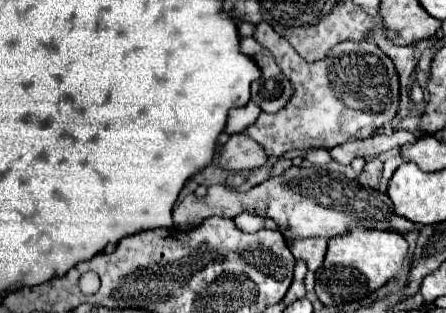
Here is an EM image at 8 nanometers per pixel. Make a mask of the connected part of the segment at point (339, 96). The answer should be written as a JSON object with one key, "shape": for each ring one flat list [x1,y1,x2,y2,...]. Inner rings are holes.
{"shape":[[268,23,256,25,254,39,272,53,294,87,294,95,282,111,260,113,244,131,264,147,268,157,280,157,292,149,330,149,348,139,368,139,396,115,398,73,374,41,342,41,330,49,326,59,308,63]]}

